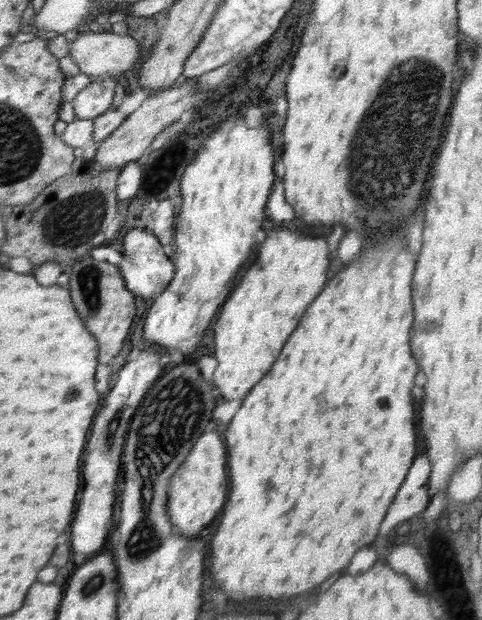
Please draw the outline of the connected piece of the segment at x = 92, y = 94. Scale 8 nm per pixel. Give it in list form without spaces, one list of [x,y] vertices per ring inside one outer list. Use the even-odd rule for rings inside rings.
[[[91,80],[72,101],[77,119],[90,119],[105,113],[113,101],[114,89],[102,85],[102,82]]]

